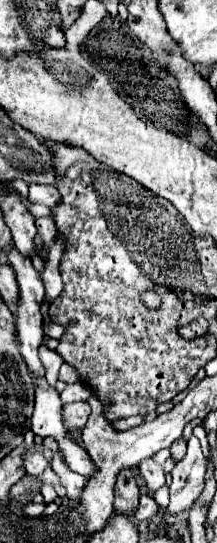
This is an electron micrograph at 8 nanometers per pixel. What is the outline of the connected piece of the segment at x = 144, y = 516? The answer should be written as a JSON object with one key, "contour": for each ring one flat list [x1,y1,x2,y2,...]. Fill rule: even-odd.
{"contour":[[142,494,140,508,138,508,138,514,136,514,136,524,142,522,142,520,148,520,152,516,156,516,158,510,160,510,160,506,156,504,156,500,152,496,148,496,148,494]]}

